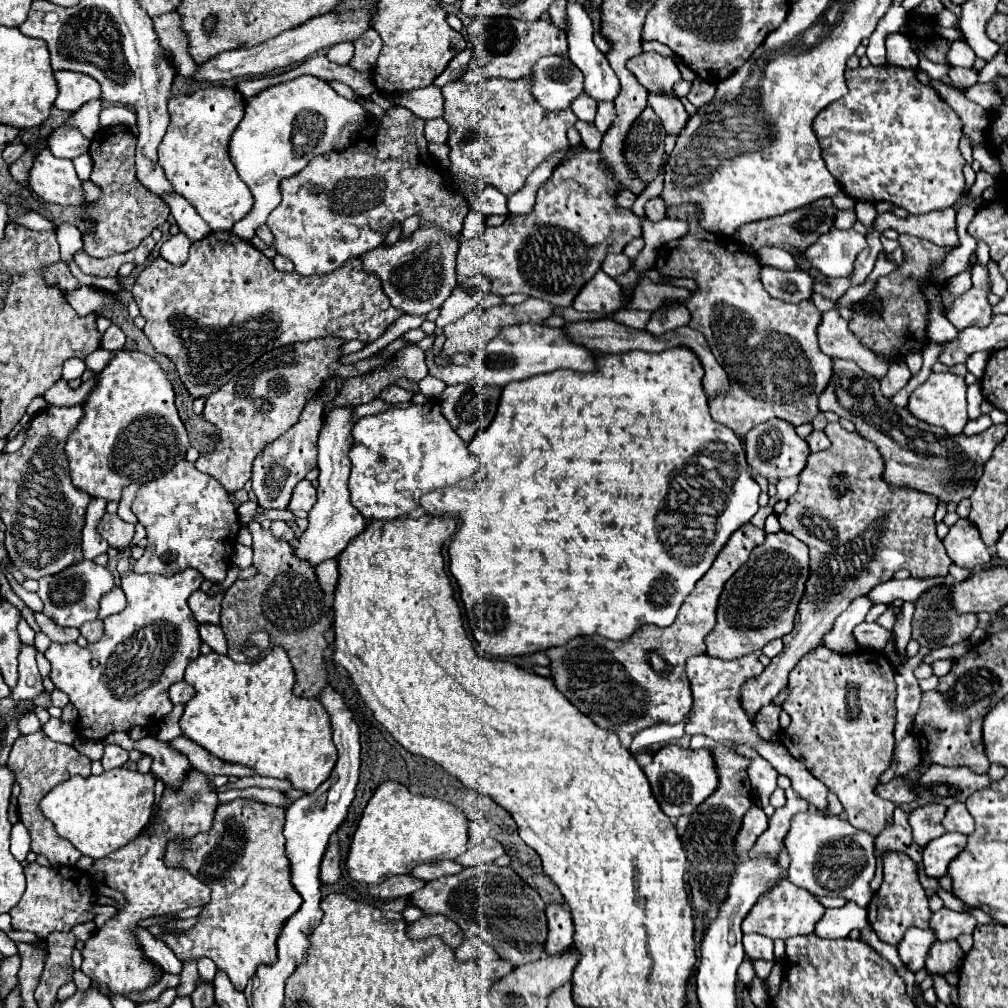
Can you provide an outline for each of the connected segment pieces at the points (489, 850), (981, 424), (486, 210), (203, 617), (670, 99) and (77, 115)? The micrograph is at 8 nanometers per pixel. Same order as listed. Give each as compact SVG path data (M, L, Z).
M485 838L481 844L469 848L465 854L457 856L455 862L461 864L461 866L477 866L477 864L483 864L483 862L493 862L495 858L503 856L505 850L501 844L497 844L493 838Z
M981 415L975 420L968 420L963 429L963 433L967 436L981 433L993 425L989 415Z
M487 186L481 190L481 194L477 196L469 196L467 198L469 206L479 210L483 216L491 216L491 214L509 214L509 208L507 208L507 198L501 196L501 192L493 186Z
M197 590L189 596L187 604L193 612L193 618L199 624L219 624L219 612L221 612L221 600L223 600L223 592L219 592L217 596L207 596L205 592Z
M649 94L649 106L661 118L661 122L669 134L679 134L683 130L685 122L689 120L687 110L683 108L683 104L677 96Z
M89 100L77 112L73 112L61 126L77 128L83 132L85 138L91 140L99 130L99 112L101 112L101 100Z

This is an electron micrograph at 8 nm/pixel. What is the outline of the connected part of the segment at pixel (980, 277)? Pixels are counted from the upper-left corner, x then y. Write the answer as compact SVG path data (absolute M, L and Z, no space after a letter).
M979 264L973 266L973 288L957 296L949 310L945 310L945 318L957 328L969 326L985 326L991 322L991 304L987 302L989 286L987 286L987 270Z

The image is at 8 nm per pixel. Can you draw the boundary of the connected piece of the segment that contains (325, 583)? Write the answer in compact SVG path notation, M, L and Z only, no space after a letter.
M325 560L325 562L317 564L315 572L317 572L317 582L321 584L321 590L325 594L333 594L337 578L339 578L339 574L337 574L337 560Z

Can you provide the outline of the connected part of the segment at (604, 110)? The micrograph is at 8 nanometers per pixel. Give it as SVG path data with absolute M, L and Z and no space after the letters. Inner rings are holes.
M597 102L597 116L595 116L595 126L599 128L599 132L607 132L609 126L615 120L615 108L609 102Z

